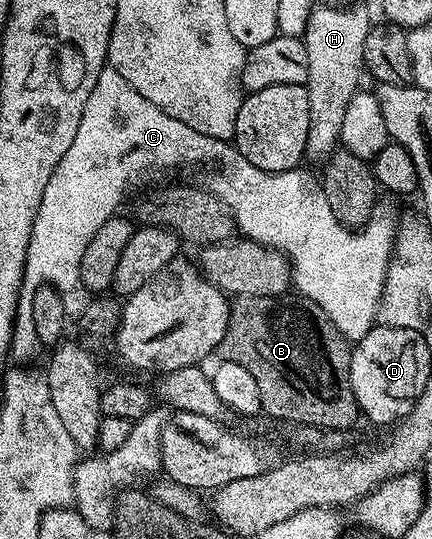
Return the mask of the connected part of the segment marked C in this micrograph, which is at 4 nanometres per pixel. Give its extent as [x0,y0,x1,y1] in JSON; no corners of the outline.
[30,69,397,341]

